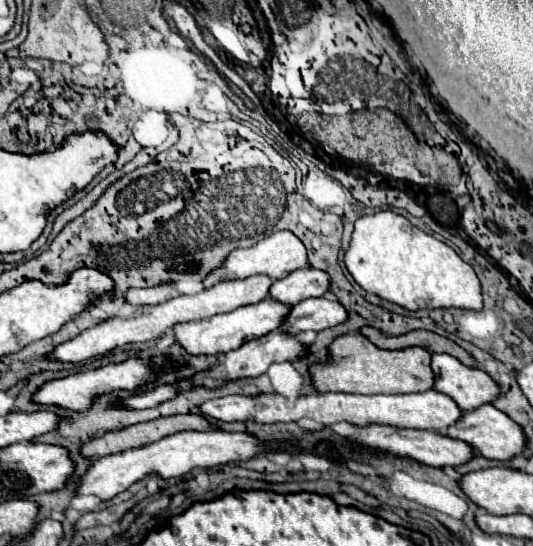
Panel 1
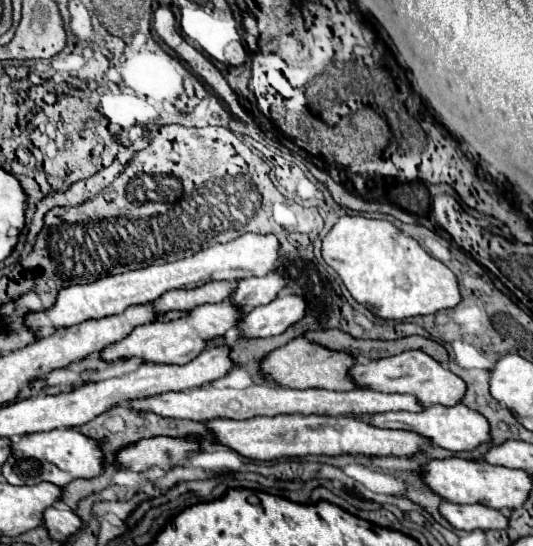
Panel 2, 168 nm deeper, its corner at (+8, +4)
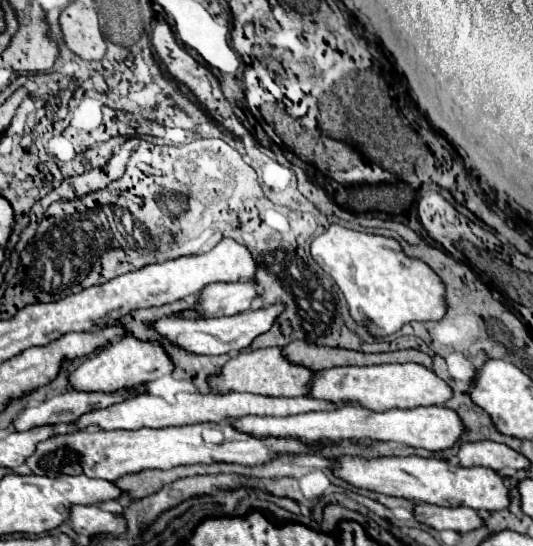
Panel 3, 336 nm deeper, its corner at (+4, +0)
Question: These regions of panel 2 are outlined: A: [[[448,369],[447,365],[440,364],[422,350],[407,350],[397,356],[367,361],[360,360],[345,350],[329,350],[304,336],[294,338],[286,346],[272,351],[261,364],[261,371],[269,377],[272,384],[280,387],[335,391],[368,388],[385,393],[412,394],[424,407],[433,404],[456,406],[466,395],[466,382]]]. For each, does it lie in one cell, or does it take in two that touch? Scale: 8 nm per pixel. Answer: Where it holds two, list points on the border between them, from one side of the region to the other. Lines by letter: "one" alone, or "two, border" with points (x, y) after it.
A: two, border (359, 359), (349, 370), (353, 381), (359, 387)

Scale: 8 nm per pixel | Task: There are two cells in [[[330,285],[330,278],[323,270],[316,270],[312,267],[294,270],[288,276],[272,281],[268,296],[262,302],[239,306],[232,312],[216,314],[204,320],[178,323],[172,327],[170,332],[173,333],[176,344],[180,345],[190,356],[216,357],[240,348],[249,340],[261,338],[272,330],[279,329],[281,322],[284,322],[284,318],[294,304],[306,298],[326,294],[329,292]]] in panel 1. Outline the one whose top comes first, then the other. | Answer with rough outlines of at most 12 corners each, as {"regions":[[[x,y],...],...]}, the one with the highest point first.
{"regions":[[[305,267],[272,281],[268,296],[290,307],[330,289],[323,270]],[[266,297],[172,327],[190,356],[216,357],[279,329],[289,305]]]}

